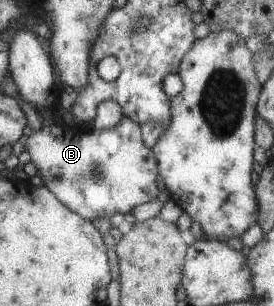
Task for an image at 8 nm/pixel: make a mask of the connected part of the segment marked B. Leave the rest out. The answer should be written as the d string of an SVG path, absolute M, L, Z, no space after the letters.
M123 116L111 128L93 129L81 132L77 125L70 121L59 124L53 122L42 125L26 139L23 149L29 154L30 161L35 165L38 176L44 186L71 212L75 212L84 220L110 218L115 212L128 217L133 206L153 201L158 195L156 178L156 161L150 149L142 142L140 126L133 120Z

